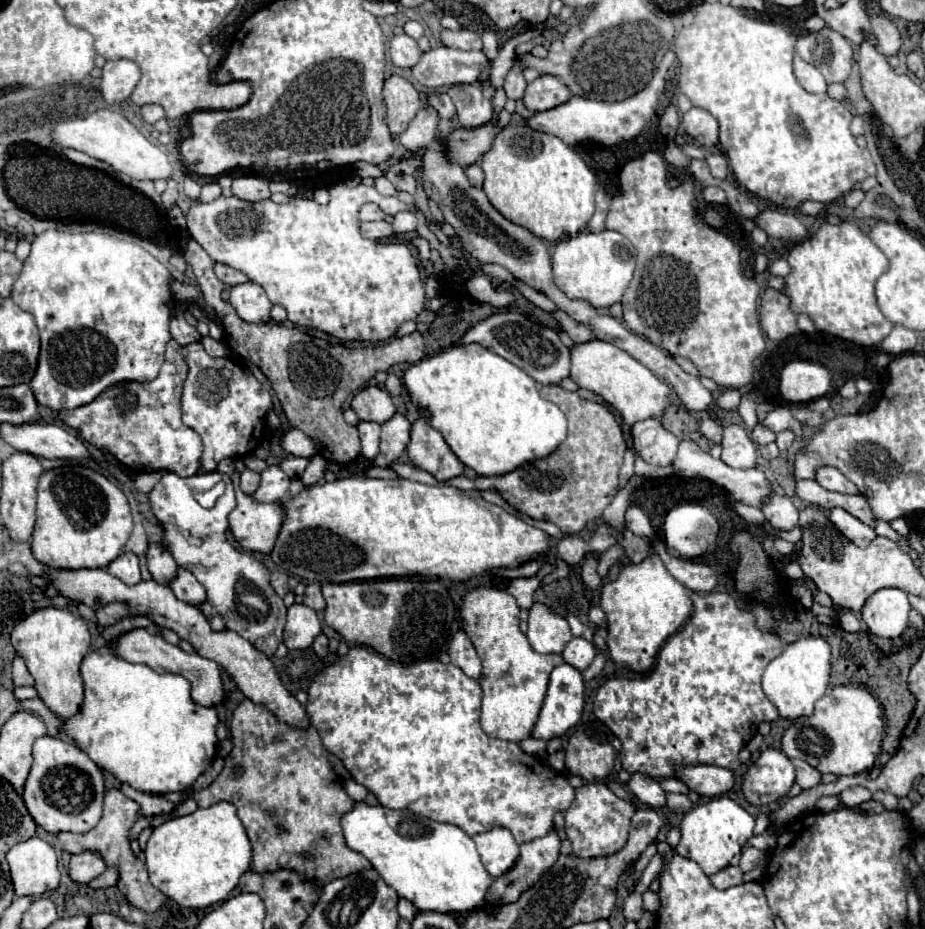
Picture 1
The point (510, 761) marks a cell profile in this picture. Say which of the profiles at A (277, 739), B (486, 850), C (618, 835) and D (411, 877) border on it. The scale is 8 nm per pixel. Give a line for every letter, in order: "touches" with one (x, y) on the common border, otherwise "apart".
A: touches (321, 737)
B: touches (500, 826)
C: touches (572, 801)
D: touches (427, 817)

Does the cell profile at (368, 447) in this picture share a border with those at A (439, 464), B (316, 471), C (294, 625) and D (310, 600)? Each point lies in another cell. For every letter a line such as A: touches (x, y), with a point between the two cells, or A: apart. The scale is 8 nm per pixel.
A: apart
B: apart
C: apart
D: apart

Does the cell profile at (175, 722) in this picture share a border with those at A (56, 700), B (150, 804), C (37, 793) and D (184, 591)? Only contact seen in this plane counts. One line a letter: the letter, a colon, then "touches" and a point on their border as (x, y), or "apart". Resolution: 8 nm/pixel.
A: touches (82, 686)
B: touches (141, 791)
C: touches (89, 757)
D: apart

